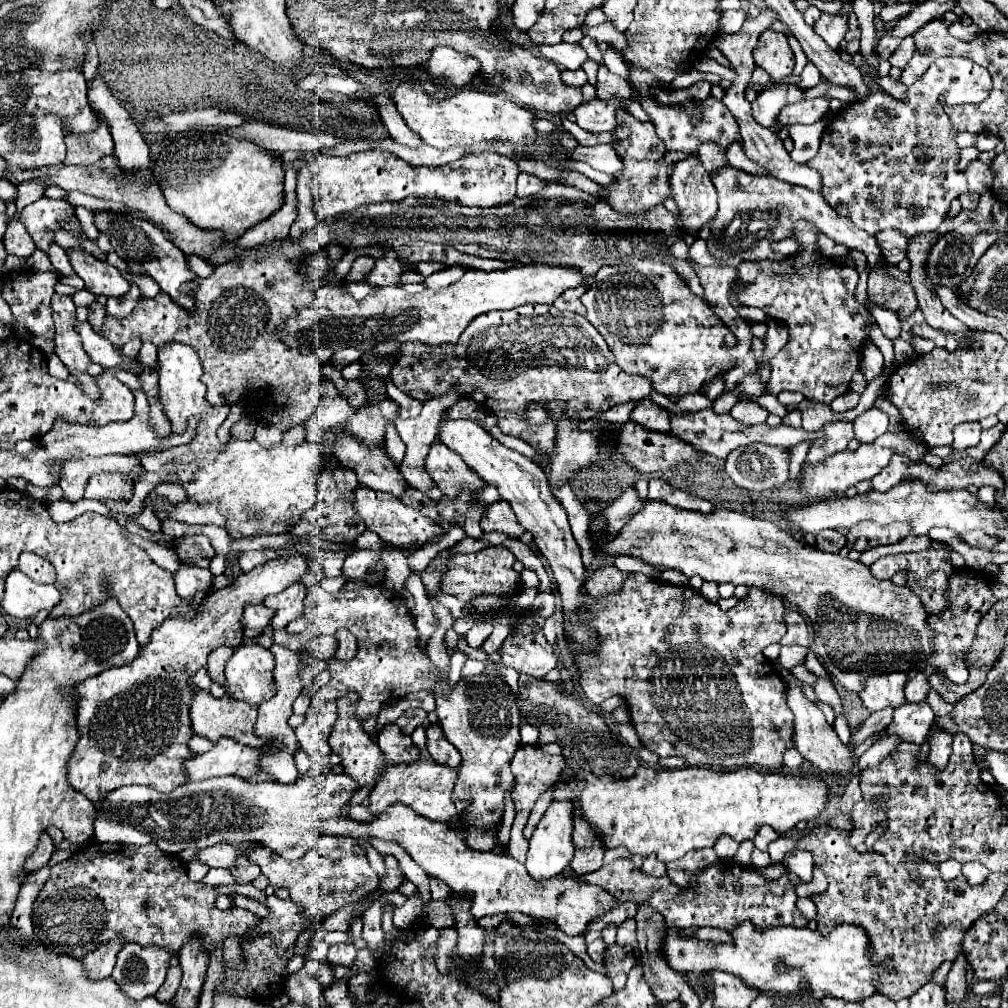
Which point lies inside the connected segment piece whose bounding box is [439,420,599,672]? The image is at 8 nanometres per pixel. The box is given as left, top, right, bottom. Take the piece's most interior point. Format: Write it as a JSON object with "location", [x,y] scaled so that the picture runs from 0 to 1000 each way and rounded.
{"location":[516,477]}

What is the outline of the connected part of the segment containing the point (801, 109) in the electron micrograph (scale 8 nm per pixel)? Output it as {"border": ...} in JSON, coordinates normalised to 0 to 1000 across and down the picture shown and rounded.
{"border":[[[807,97],[807,99],[795,99],[791,103],[779,105],[771,119],[775,123],[809,123],[811,119],[818,117],[822,111],[822,99],[820,97]]]}

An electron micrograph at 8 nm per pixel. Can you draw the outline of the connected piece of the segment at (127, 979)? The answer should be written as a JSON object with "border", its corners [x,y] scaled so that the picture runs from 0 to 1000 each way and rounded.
{"border":[[[126,935],[116,946],[116,956],[110,970],[118,976],[120,984],[130,990],[154,988],[164,972],[168,952],[170,946],[160,940],[142,940]]]}

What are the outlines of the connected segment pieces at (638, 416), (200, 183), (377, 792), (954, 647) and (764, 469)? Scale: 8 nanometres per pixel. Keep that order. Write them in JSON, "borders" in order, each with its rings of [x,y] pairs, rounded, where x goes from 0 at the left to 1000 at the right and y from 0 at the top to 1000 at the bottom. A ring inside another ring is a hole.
{"borders":[[[[634,397],[626,407],[626,419],[632,419],[644,427],[662,429],[664,427],[664,411],[660,405],[652,403],[646,397]]],[[[195,131],[162,145],[156,159],[152,161],[152,175],[166,198],[166,204],[182,212],[189,222],[199,228],[221,230],[225,240],[233,240],[247,226],[265,218],[281,202],[281,163],[275,151],[267,151],[247,139],[231,137],[223,131]]],[[[420,750],[420,754],[416,754],[416,758],[412,758],[412,762],[386,760],[382,764],[380,774],[368,784],[364,802],[370,810],[376,810],[376,808],[384,806],[390,798],[398,796],[426,813],[447,815],[453,808],[457,808],[463,802],[463,798],[459,798],[459,794],[455,794],[455,796],[447,794],[449,780],[451,780],[451,764],[438,760],[438,758],[432,758],[428,754],[428,750]]],[[[947,565],[943,569],[941,575],[941,587],[943,587],[943,603],[934,611],[934,613],[926,613],[924,615],[924,623],[928,623],[930,633],[928,633],[928,647],[924,657],[916,657],[914,661],[920,663],[922,667],[926,667],[928,663],[940,672],[948,679],[957,678],[961,673],[961,667],[956,658],[956,652],[961,647],[967,631],[969,631],[969,621],[973,617],[973,613],[977,611],[977,607],[989,597],[989,593],[983,589],[981,583],[981,575],[971,573],[971,571],[961,571],[959,565]]],[[[749,438],[729,444],[719,456],[719,466],[731,482],[759,488],[783,476],[783,456],[783,444]]]]}

